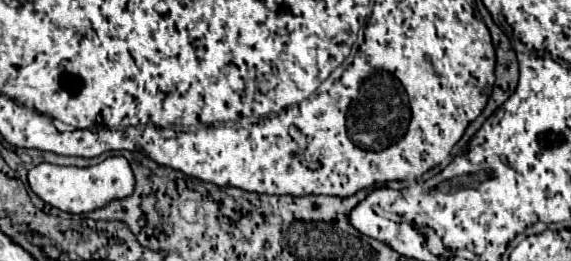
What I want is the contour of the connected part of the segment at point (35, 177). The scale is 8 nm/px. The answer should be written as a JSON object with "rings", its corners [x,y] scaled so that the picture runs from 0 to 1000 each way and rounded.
{"rings":[[[191,602],[163,640],[107,640],[89,625],[72,625],[51,648],[47,670],[54,732],[72,755],[79,778],[114,808],[114,816],[159,816],[177,793],[187,793],[201,762],[219,762],[236,724],[233,655],[219,602]]]}

